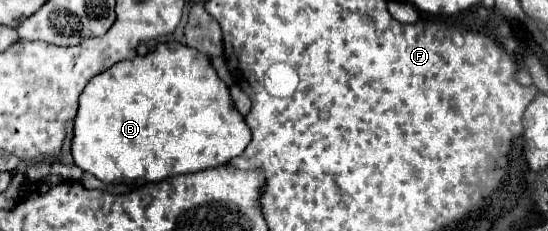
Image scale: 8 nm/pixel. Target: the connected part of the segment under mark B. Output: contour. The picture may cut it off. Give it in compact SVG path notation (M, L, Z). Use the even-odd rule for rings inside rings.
M169 41L159 43L147 57L121 61L93 77L93 83L87 83L79 99L71 151L79 169L106 185L131 184L141 179L145 184L225 165L229 159L241 155L249 141L251 131L237 111L227 85L211 67L209 57L187 45Z

